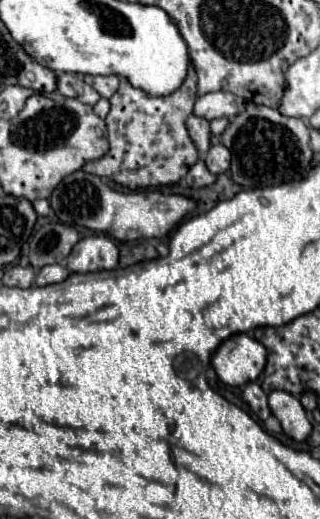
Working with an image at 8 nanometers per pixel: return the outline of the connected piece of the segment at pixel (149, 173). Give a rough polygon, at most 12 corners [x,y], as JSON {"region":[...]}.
{"region":[[196,72],[168,98],[120,78],[110,150],[82,170],[128,188],[176,184],[198,160]]}

